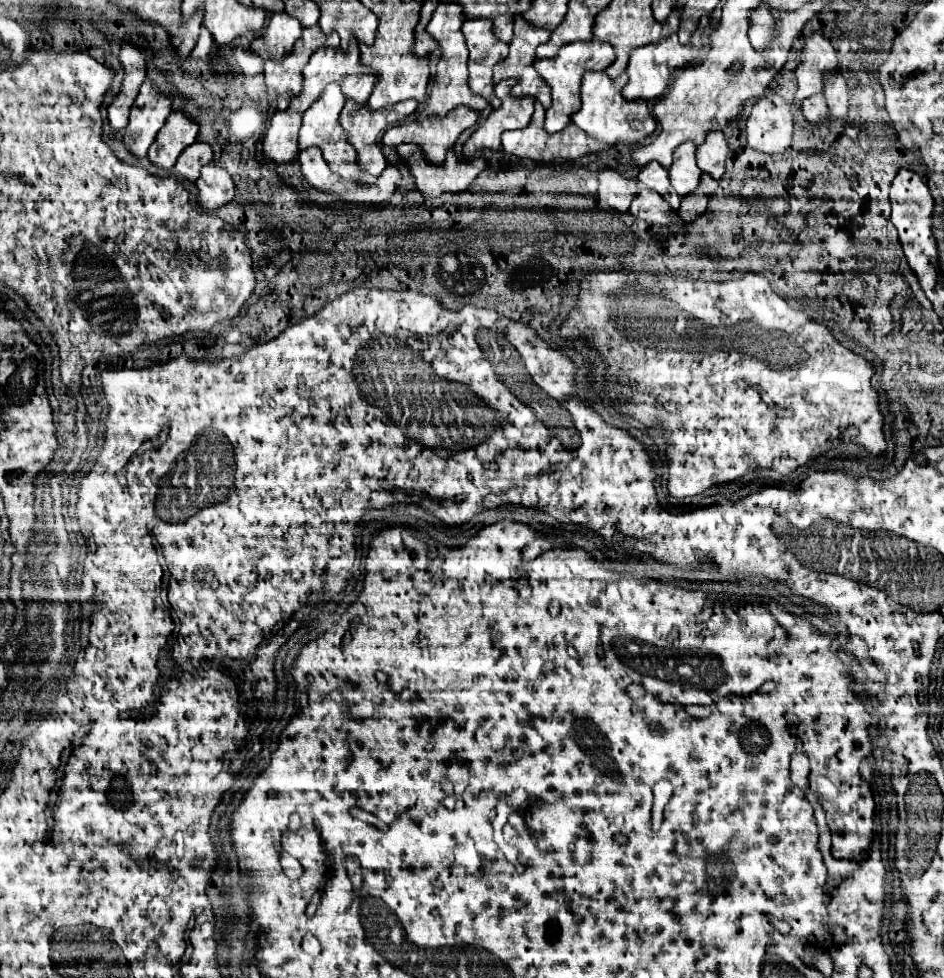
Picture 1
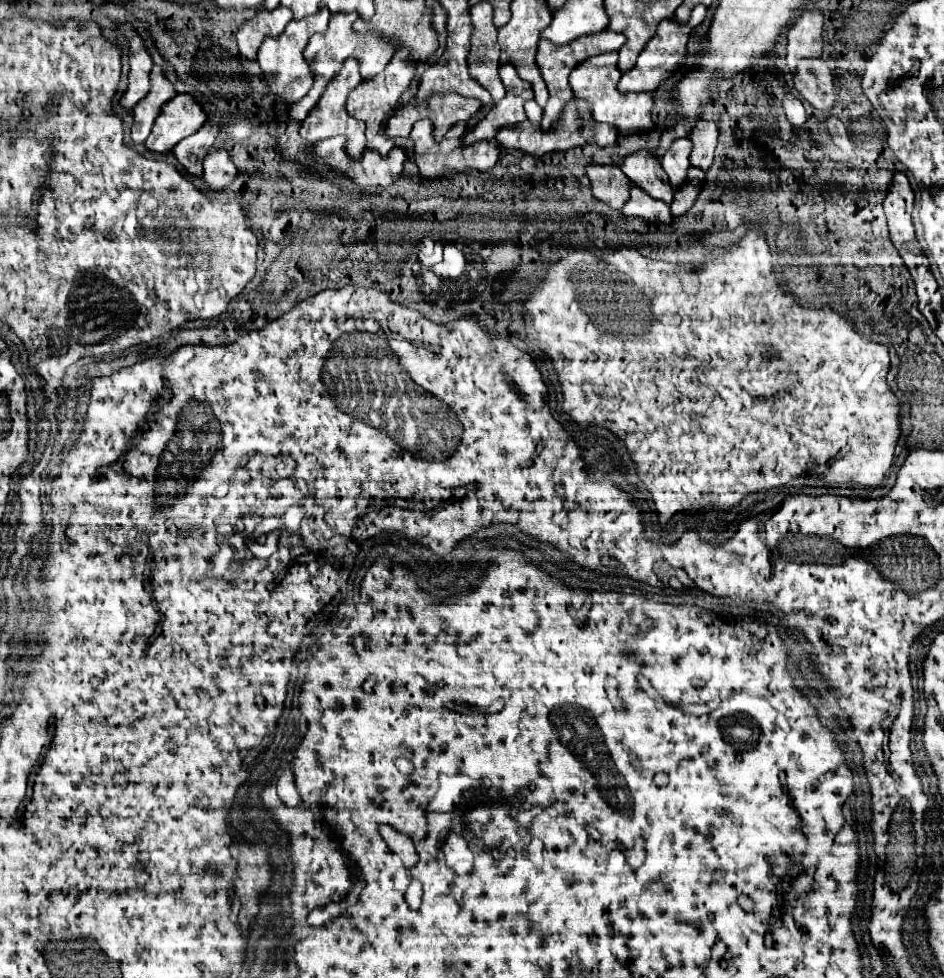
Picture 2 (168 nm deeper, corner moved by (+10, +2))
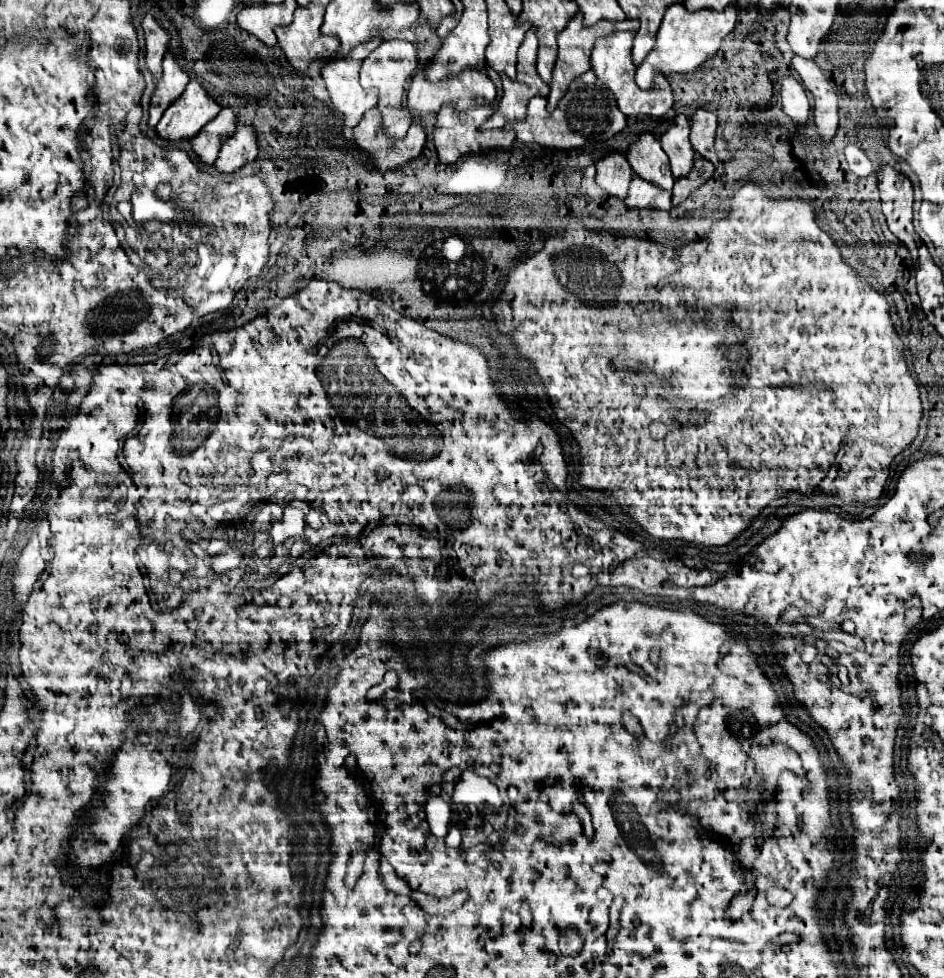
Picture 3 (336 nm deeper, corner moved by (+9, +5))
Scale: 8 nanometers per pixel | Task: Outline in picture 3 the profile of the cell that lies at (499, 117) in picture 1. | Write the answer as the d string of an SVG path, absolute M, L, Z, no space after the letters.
M529 30L529 34L525 34L525 40L523 44L519 46L519 54L517 54L517 76L515 80L507 80L503 78L503 100L505 104L501 106L507 106L507 120L521 120L525 118L527 114L527 104L533 96L547 96L549 94L549 86L539 78L539 74L535 72L535 58L537 58L537 36L533 34L533 30Z

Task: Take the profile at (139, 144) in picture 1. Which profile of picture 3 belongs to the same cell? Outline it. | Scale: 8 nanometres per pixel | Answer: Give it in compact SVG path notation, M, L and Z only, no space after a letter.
M165 54L163 58L163 76L155 88L155 94L151 98L149 106L149 126L157 126L161 114L167 110L167 106L181 96L185 86L189 84L189 76L185 70L173 60L171 54Z

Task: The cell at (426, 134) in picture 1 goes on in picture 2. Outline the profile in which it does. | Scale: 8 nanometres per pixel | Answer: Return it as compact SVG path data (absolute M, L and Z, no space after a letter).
M458 93L430 95L422 101L422 115L434 121L434 139L440 141L454 123L468 121L480 107L482 103L478 99L468 99Z

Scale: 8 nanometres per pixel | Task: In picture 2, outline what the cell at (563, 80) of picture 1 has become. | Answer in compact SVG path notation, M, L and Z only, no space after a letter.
M604 29L600 33L592 33L588 37L578 37L576 41L568 43L568 45L552 45L552 41L540 41L540 47L538 47L538 55L536 55L536 61L538 61L538 67L540 67L540 73L548 85L548 91L550 91L550 99L544 107L544 117L542 117L542 129L548 129L556 119L560 119L560 111L562 107L572 99L572 89L570 89L570 83L568 83L568 75L572 73L572 69L592 57L592 55L602 55L602 53L610 53L610 51L618 51L622 45L626 43L626 37L622 33L616 33L616 31L610 31L610 29Z

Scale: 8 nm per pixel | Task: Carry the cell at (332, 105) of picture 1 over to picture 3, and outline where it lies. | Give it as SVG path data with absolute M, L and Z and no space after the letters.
M359 46L351 50L347 58L333 60L321 70L331 104L341 118L341 128L353 128L361 116L377 104L377 92L365 92L359 86L359 66L369 54L367 50L369 46Z

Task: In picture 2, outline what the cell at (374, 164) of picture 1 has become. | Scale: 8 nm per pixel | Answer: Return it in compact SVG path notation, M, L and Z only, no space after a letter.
M402 47L394 53L394 57L390 59L390 63L386 65L386 69L370 79L366 79L364 83L360 83L350 95L348 95L348 113L352 113L356 119L362 119L366 123L366 139L370 149L376 149L380 155L386 155L392 147L394 141L388 139L384 135L384 125L388 121L388 117L394 113L398 99L402 97L402 93L408 89L412 77L414 77L414 61L412 61L412 53L410 49Z

